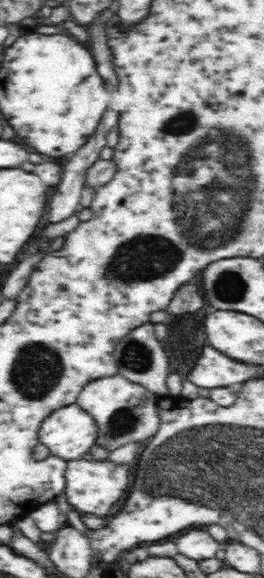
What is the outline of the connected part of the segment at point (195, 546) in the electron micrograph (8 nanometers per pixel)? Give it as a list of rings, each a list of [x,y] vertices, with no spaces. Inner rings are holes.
[[[195,528],[183,530],[179,536],[175,536],[175,544],[181,554],[185,554],[187,558],[193,558],[193,560],[215,558],[215,554],[219,550],[219,542],[213,540],[209,536],[209,532],[195,530]]]

